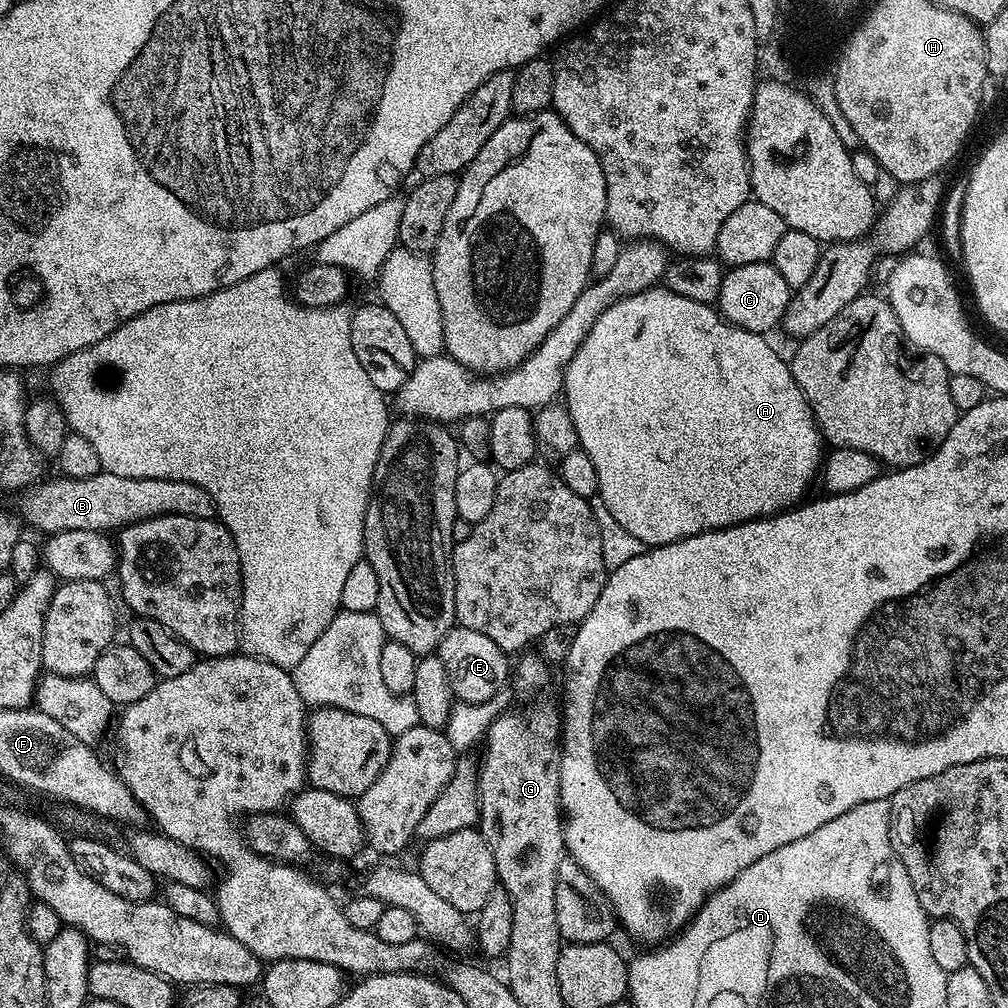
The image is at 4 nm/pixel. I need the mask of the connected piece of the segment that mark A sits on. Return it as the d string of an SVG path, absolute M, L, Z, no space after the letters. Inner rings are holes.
M657 286L647 292L626 298L606 310L594 330L582 342L578 354L570 362L564 379L563 403L574 424L579 447L594 462L598 474L599 494L615 521L646 546L669 544L687 536L713 532L715 528L729 528L751 520L771 518L777 512L795 508L805 499L812 479L817 479L822 468L822 437L808 399L802 394L798 382L792 377L787 359L784 360L767 344L759 332L748 332L725 321L713 305L690 302L682 294L672 292L667 286Z

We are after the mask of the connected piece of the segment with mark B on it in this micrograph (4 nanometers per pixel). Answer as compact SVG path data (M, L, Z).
M101 471L94 478L85 480L48 480L45 484L33 483L25 487L20 496L20 516L32 528L37 528L43 534L65 532L66 530L94 530L105 534L121 528L129 528L150 518L159 516L185 516L186 518L202 518L210 520L216 516L214 498L202 490L202 486L194 486L194 482L178 482L162 478L118 478L118 474Z

